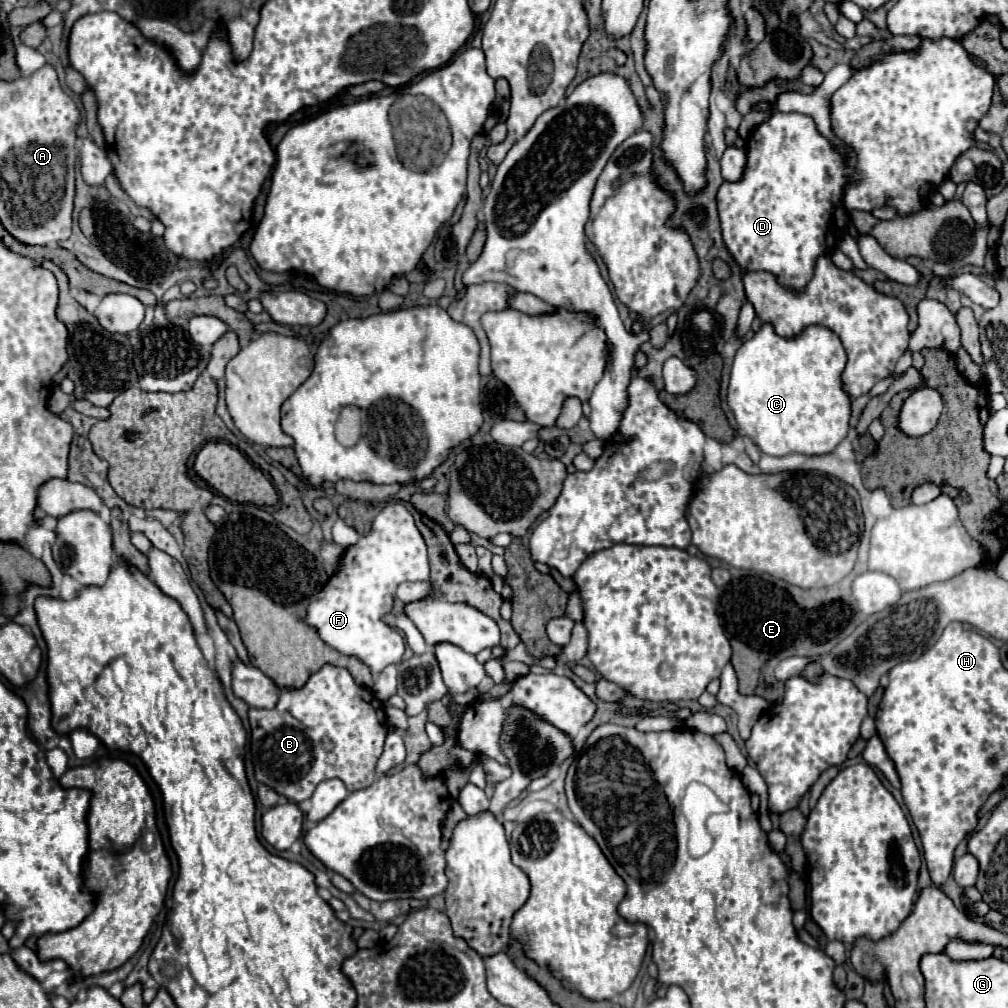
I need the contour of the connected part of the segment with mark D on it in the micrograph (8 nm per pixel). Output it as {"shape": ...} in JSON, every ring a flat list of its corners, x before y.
{"shape":[[775,113,765,123,755,127,749,133,749,139,747,139,747,165,745,165,745,171,743,171,741,179,737,179,737,183,723,181,719,191,717,191,717,211,719,211,719,221,721,221,723,243,725,243,727,251,731,253,731,257,735,259,735,263,745,271,769,271,771,275,777,275,777,281,783,287,789,287,789,291,805,291,805,283,809,283,809,279,813,279,813,267,817,263,817,257,831,255,837,249,843,235,847,233,849,213,843,207,843,195,845,195,845,187,851,183,855,171,857,171,855,151,845,143,843,145,833,145,827,137,823,137,819,133,813,117,809,117,809,115,803,115,803,113]]}

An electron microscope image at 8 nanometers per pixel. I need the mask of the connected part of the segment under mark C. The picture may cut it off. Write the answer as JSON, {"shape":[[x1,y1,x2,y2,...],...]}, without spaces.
{"shape":[[761,325,761,329,743,345,735,355,731,369,727,401,735,413,737,425,743,435,747,435,765,455,827,455,837,443,847,437,851,399,841,389,841,373,845,367,845,351,839,337,825,327,807,327,797,339,785,339,775,335,771,325]]}

